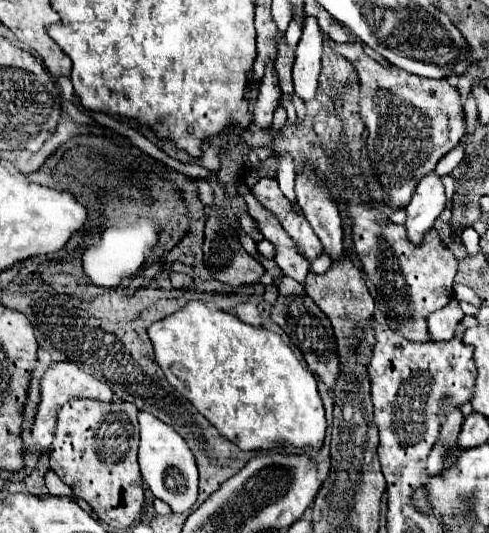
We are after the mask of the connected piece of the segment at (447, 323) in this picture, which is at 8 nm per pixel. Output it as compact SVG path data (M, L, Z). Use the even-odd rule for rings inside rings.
M452 300L446 308L432 312L426 318L430 340L450 340L454 336L458 322L462 320L462 316L464 316L464 312L458 308L456 300Z

